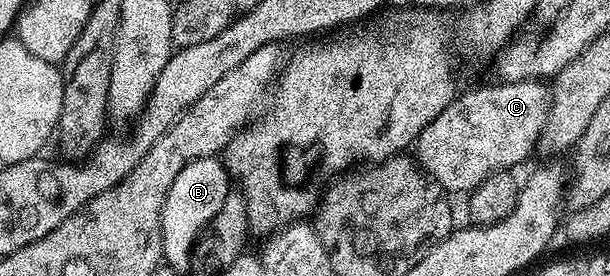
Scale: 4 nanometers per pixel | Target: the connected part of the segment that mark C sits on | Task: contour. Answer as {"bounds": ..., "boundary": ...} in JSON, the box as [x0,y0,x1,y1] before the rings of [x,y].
{"bounds":[416,79,551,193],"boundary":[[[525,79],[524,81],[516,81],[515,83],[504,83],[501,81],[494,83],[492,87],[474,87],[471,91],[463,90],[450,102],[448,109],[444,109],[444,113],[440,113],[440,117],[436,117],[436,121],[432,121],[418,135],[416,140],[416,148],[418,147],[418,152],[416,152],[418,165],[430,178],[435,179],[442,186],[442,190],[447,193],[453,193],[453,191],[463,191],[463,193],[475,191],[489,175],[494,175],[497,171],[510,171],[514,169],[517,163],[524,162],[530,154],[535,154],[538,146],[538,138],[542,136],[542,130],[548,121],[551,88],[545,82],[535,81],[533,79]]]}

